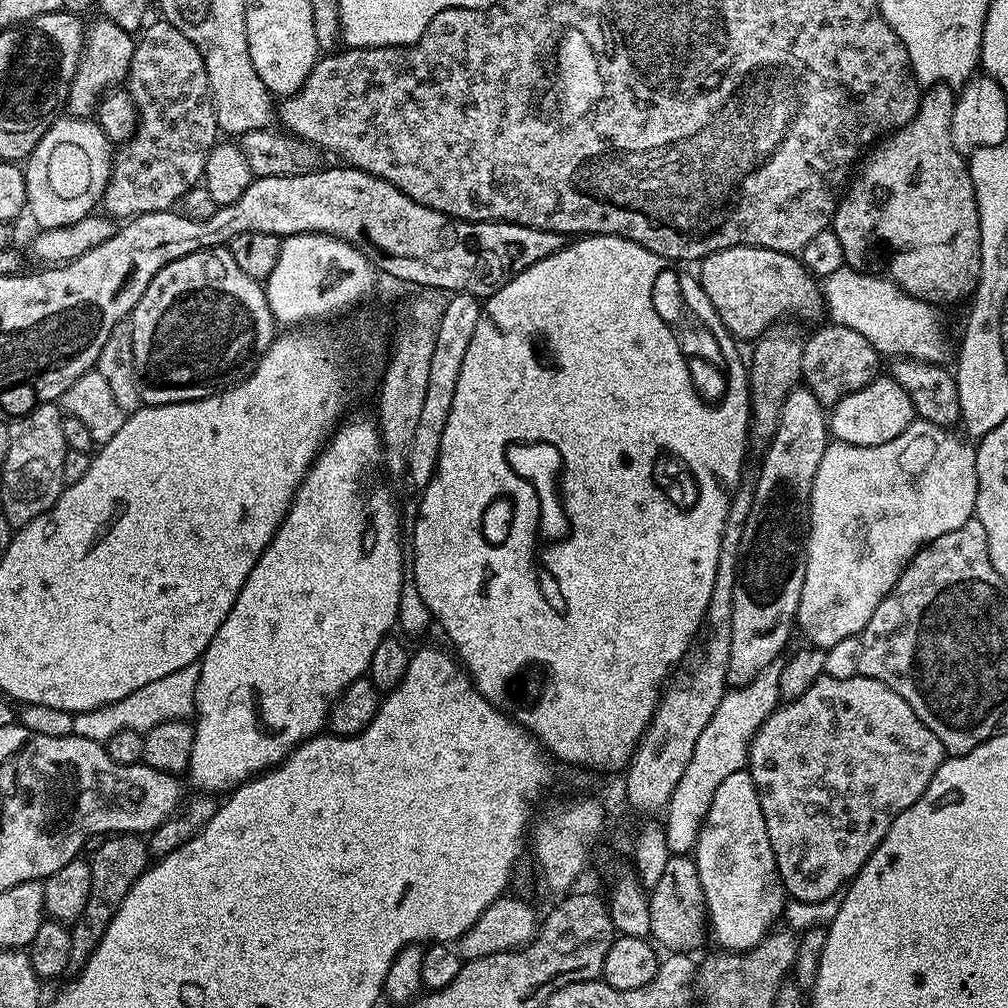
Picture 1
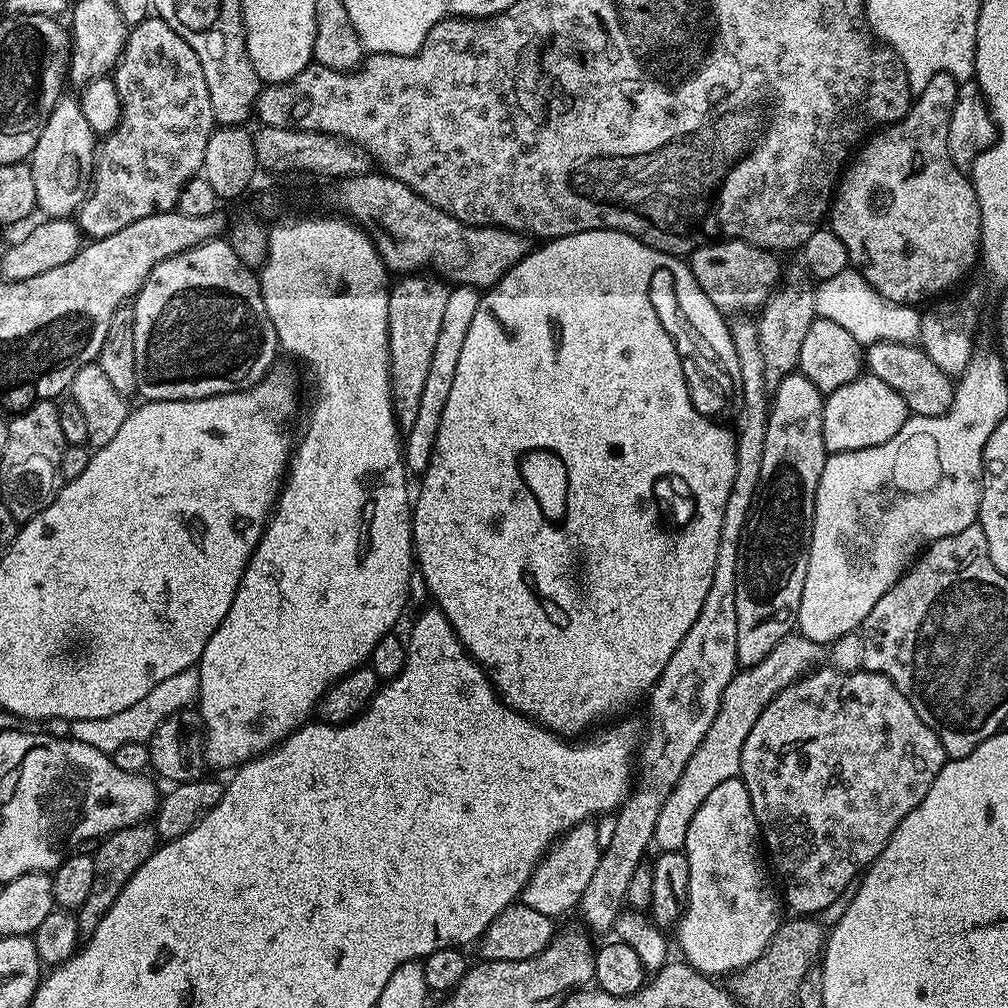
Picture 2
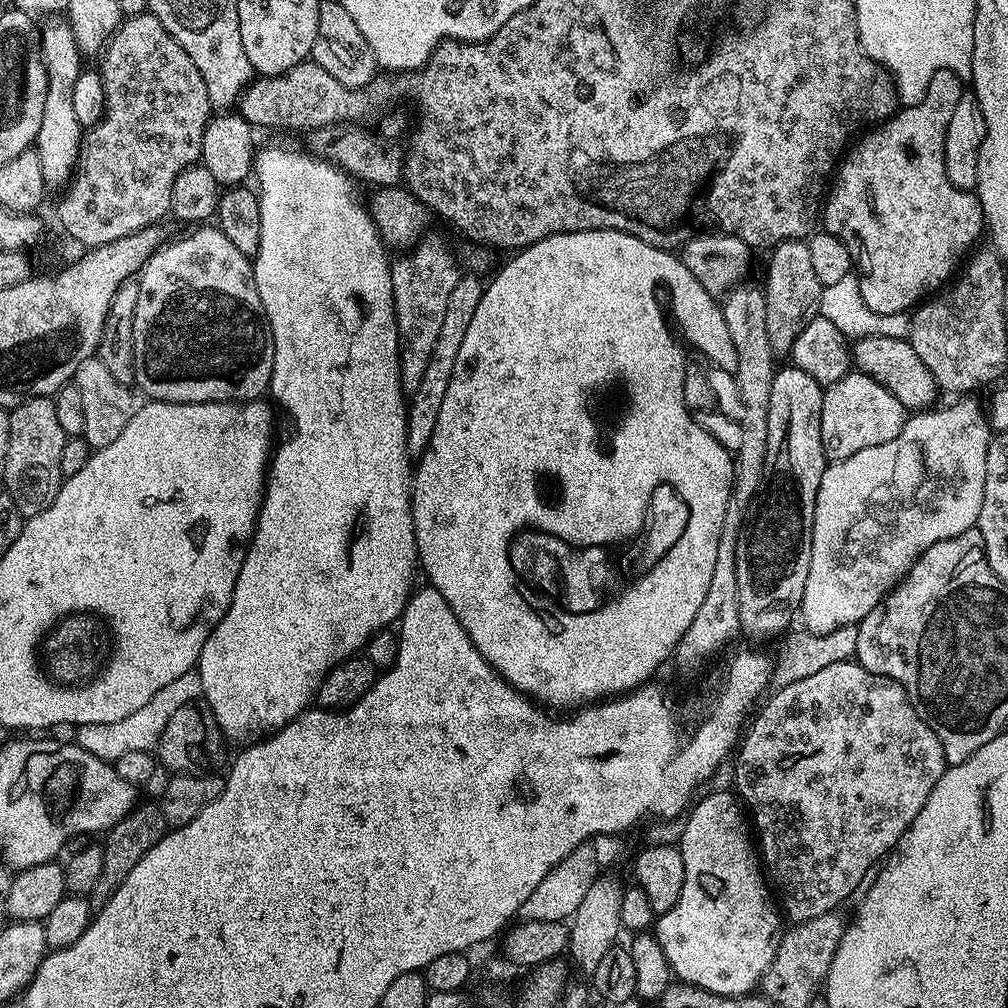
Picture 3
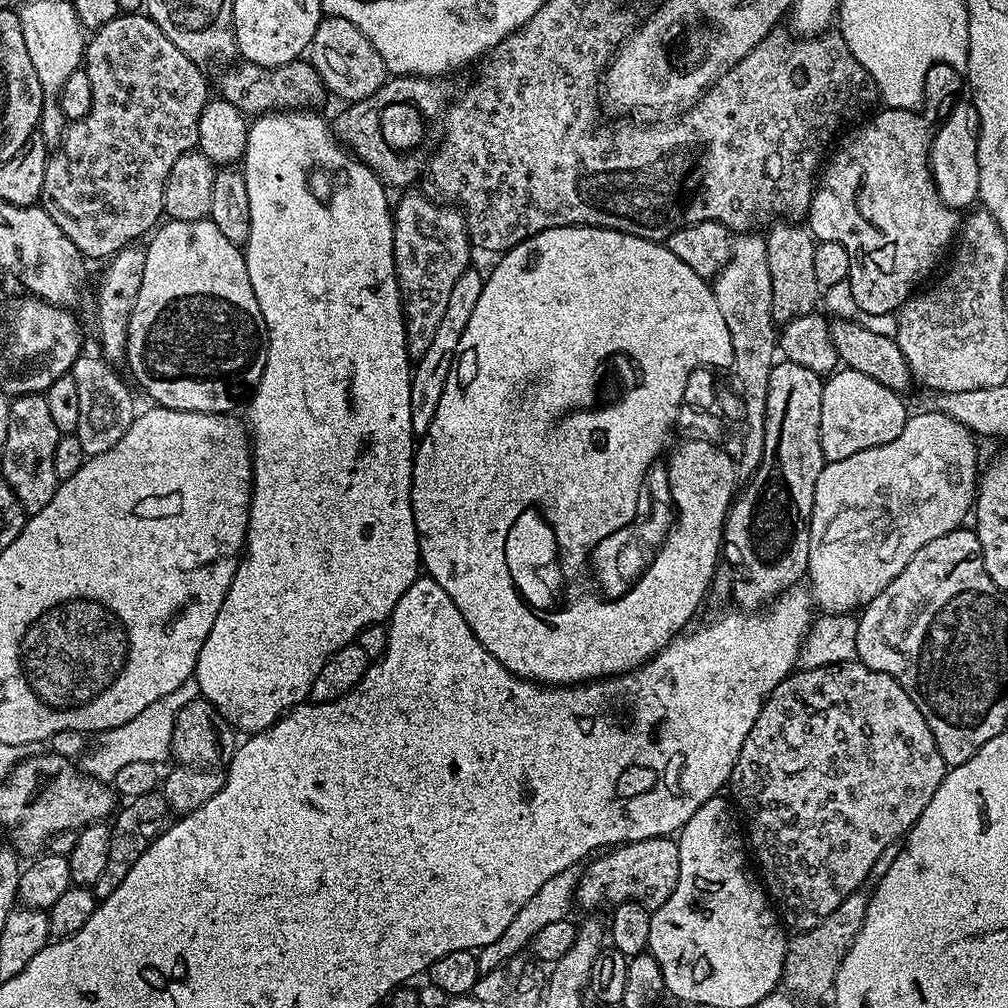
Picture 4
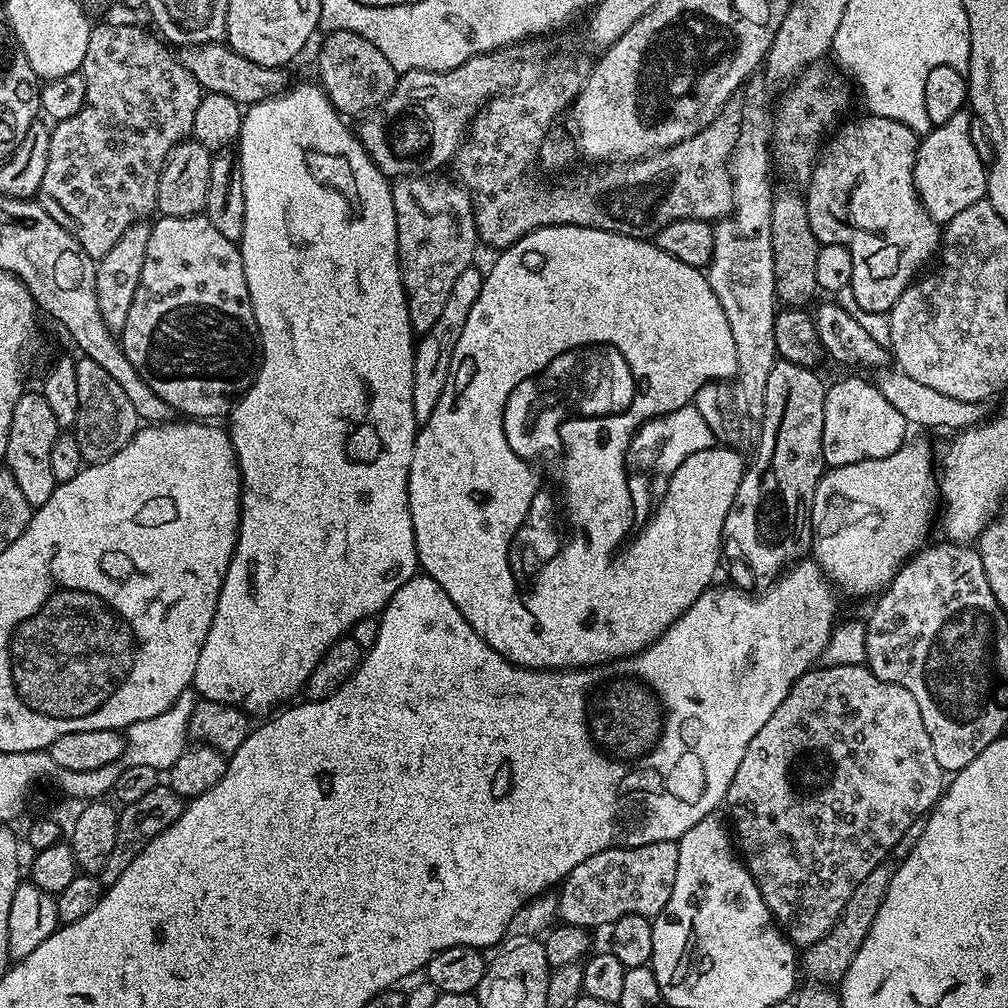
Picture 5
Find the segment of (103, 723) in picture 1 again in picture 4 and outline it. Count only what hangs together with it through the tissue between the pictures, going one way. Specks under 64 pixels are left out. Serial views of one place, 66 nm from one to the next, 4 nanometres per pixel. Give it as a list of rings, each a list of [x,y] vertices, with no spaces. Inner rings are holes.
[[[195,678],[191,680],[187,680],[186,682],[182,682],[182,686],[178,686],[178,690],[173,690],[171,694],[166,694],[166,698],[158,698],[158,702],[154,702],[150,706],[146,706],[146,710],[142,710],[142,714],[138,714],[138,718],[130,718],[130,722],[122,722],[122,726],[118,726],[117,728],[111,728],[109,732],[103,733],[100,745],[97,746],[96,749],[93,750],[92,753],[89,751],[87,755],[83,757],[84,764],[82,763],[82,768],[87,775],[94,776],[98,780],[102,780],[105,782],[115,781],[116,775],[118,774],[118,770],[122,770],[122,766],[127,766],[130,762],[150,762],[151,764],[160,766],[163,765],[163,760],[166,761],[171,757],[172,754],[172,739],[174,738],[174,724],[176,719],[178,718],[178,712],[182,710],[182,706],[186,706],[186,702],[190,702],[191,700],[197,699],[200,696],[200,687],[198,686],[198,682]]]

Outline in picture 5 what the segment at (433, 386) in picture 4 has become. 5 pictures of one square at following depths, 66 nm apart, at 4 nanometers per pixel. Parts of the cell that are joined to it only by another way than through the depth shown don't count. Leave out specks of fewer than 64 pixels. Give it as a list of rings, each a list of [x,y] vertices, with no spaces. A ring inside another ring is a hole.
[[[473,266],[458,274],[450,295],[446,298],[446,306],[442,306],[442,315],[438,322],[430,326],[430,330],[419,337],[414,358],[414,418],[417,425],[425,424],[434,414],[434,406],[438,406],[438,398],[442,398],[442,390],[446,390],[446,378],[450,374],[450,362],[454,358],[454,346],[458,346],[458,338],[462,338],[462,326],[470,314],[470,306],[478,302],[478,294],[482,294],[484,272]]]

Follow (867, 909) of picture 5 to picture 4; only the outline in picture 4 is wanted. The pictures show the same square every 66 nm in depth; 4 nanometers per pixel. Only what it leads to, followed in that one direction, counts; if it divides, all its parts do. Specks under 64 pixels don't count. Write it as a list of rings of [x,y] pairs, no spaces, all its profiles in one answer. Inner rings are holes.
[[[857,890],[849,894],[826,918],[822,918],[812,928],[795,933],[796,937],[788,940],[788,949],[784,955],[783,991],[793,997],[804,1000],[820,1000],[833,991],[838,974],[838,966],[842,966],[842,958],[850,950],[858,930],[862,930],[862,922],[866,918],[869,893]]]

